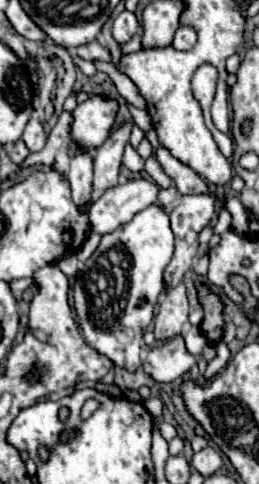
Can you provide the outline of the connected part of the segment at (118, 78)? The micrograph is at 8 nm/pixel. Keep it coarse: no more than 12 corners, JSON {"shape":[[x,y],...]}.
{"shape":[[94,62],[112,78],[120,96],[136,108],[146,108],[136,84],[114,64]]}

